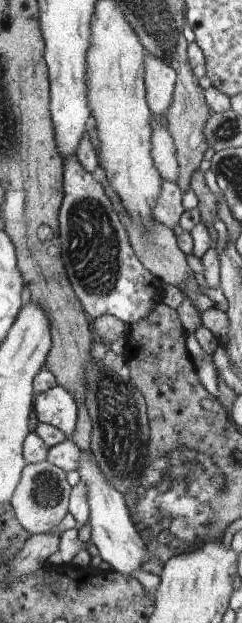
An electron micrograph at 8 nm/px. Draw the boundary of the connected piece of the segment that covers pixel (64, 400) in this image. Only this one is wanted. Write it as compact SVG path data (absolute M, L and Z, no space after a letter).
M60 385L48 392L38 394L34 405L40 423L46 423L61 430L68 438L76 430L78 410L72 394Z

